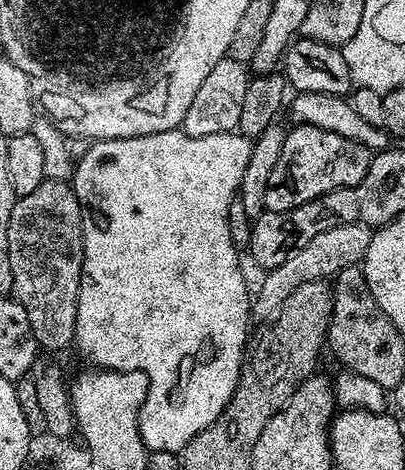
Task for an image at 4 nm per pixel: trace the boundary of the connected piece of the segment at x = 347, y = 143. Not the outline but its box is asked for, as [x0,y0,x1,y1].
[266,124,373,212]

